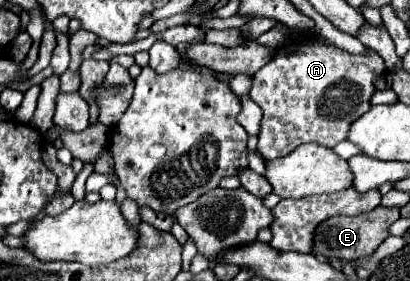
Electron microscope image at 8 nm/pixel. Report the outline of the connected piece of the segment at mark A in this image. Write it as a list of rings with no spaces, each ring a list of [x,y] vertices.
[[[315,35],[301,39],[297,43],[289,43],[283,49],[279,49],[267,65],[263,65],[253,75],[253,87],[251,97],[253,101],[263,109],[261,119],[261,131],[259,131],[259,153],[265,159],[277,159],[285,153],[293,151],[299,145],[305,143],[319,143],[323,147],[333,147],[339,141],[345,139],[345,133],[349,125],[369,111],[371,97],[375,93],[375,77],[383,75],[387,71],[385,61],[379,53],[367,49],[363,55],[351,55],[335,45],[321,43]]]

